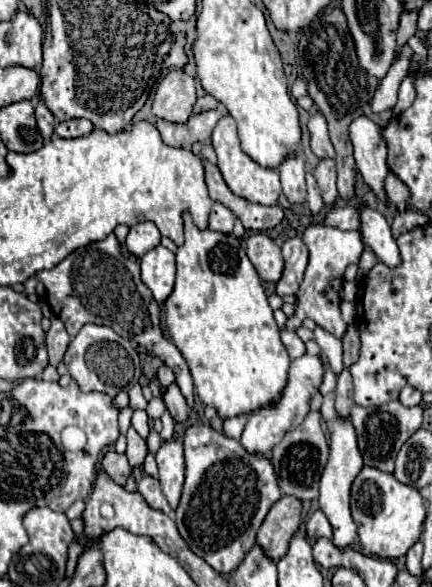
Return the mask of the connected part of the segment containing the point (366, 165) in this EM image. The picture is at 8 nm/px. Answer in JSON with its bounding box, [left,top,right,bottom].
[350,117,388,201]

